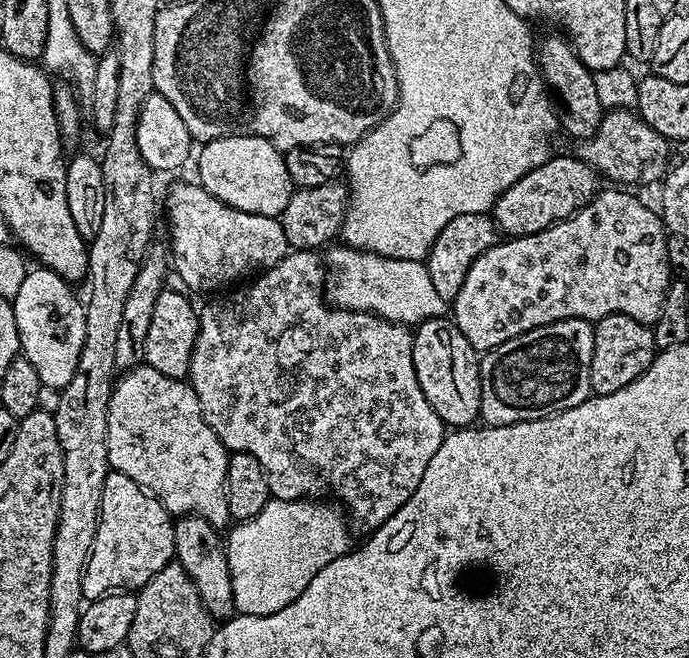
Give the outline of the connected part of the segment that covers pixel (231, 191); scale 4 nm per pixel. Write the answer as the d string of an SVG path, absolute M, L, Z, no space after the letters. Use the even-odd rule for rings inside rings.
M223 136L209 140L200 152L200 180L204 191L218 197L222 203L250 214L279 217L290 202L294 185L284 161L285 153L261 136Z

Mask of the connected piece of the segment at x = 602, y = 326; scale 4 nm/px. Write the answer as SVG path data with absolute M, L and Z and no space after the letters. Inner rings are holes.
M610 314L595 321L592 337L594 346L590 382L593 393L597 396L622 390L622 386L637 380L652 365L652 359L658 351L655 331L649 325L638 322L626 314Z

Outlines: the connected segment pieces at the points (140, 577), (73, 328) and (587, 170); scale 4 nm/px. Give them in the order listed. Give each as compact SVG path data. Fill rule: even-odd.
M109 471L100 499L100 525L82 577L84 600L91 602L113 592L143 588L155 572L170 563L175 551L174 520L163 504L126 474Z
M47 266L37 267L33 272L32 269L25 271L16 299L11 301L20 335L20 351L23 359L28 360L34 370L38 370L38 378L45 389L63 390L78 370L78 358L82 354L86 334L86 308L82 300L80 304L79 298L68 289L71 288L69 281Z
M552 156L499 196L492 208L495 225L510 236L540 232L579 211L595 193L596 180L595 171L579 157Z

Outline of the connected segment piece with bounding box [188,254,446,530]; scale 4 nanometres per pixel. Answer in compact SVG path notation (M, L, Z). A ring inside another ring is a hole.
M289 254L273 268L259 273L241 296L199 309L200 332L188 367L190 383L210 430L214 430L229 453L248 452L258 458L269 493L275 499L301 497L305 493L304 471L309 468L316 472L321 468L329 486L352 511L351 519L375 530L414 494L422 474L426 474L426 466L430 466L430 458L442 446L446 425L430 406L426 394L422 394L412 361L413 333L403 324L391 324L368 312L333 310L325 297L316 293L307 266L296 256L299 255ZM270 384L282 388L280 400L284 398L284 402L266 400ZM268 406L280 416L292 414L296 420L300 418L298 440L292 434L282 434L292 424L266 424ZM272 428L278 428L278 440L282 442L274 442L276 432Z

